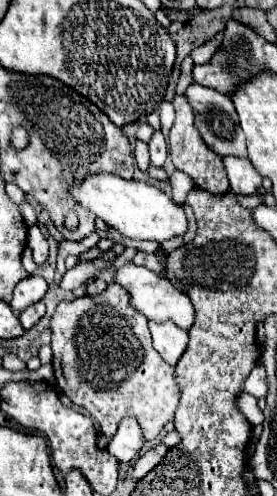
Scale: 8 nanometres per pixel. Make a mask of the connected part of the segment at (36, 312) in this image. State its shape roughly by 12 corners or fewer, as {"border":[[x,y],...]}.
{"border":[[43,302],[25,308],[19,314],[21,326],[25,330],[43,318]]}

